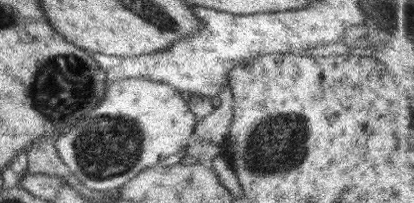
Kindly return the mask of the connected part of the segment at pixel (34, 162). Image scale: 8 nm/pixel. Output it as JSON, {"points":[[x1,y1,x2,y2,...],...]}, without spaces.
{"points":[[39,137,26,149,29,172,58,177,70,174,67,165,61,161,54,143,55,137]]}

